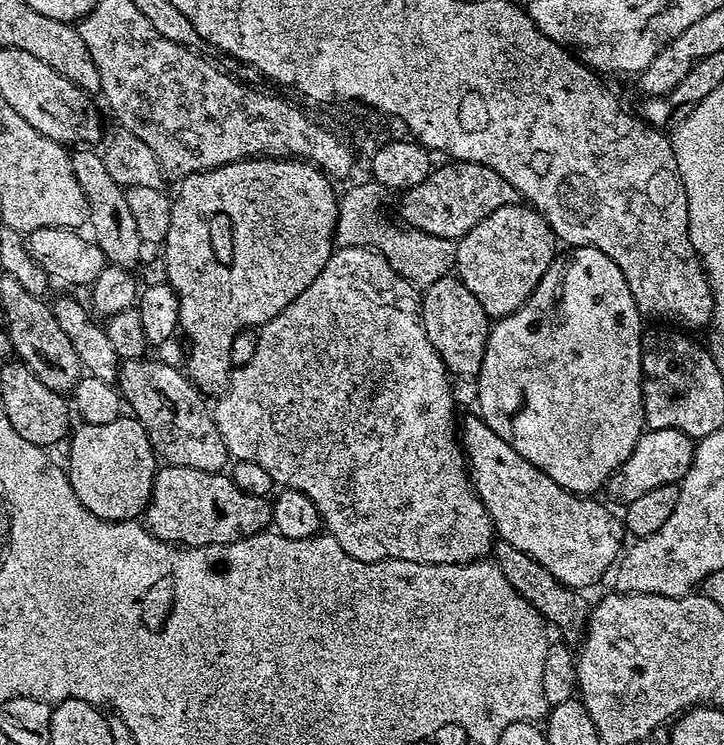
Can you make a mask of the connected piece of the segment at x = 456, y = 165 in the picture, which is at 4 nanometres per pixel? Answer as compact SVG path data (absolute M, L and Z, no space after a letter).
M465 160L444 163L448 164L442 165L441 168L440 165L433 167L426 182L418 182L418 186L414 186L399 197L401 216L399 219L407 227L459 242L467 232L474 230L474 226L478 226L478 222L482 222L482 218L494 214L494 210L507 204L521 203L520 192L514 190L514 186L510 186L510 182L502 178L502 174L490 170L490 166Z

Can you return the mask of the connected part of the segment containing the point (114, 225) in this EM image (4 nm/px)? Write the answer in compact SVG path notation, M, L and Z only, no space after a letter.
M80 146L71 153L74 178L78 178L78 186L82 186L82 194L88 203L87 227L92 227L90 239L97 244L108 264L117 264L119 268L135 269L141 263L140 248L142 241L138 234L137 223L134 222L133 211L130 210L125 189L114 182L113 176L106 171L106 162L99 151L88 146Z

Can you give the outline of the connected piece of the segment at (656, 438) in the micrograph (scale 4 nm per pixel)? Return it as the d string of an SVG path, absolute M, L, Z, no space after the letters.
M648 428L640 435L630 458L614 470L606 485L607 499L617 500L620 506L627 506L630 502L642 498L642 494L650 494L650 490L658 490L658 486L679 484L690 470L694 462L696 444L692 437L682 434L682 430L654 430Z

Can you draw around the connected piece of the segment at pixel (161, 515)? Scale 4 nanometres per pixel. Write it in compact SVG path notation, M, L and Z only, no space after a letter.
M170 464L157 471L142 520L152 535L165 540L167 544L201 548L207 544L233 544L242 538L265 531L272 522L272 505L265 497L244 493L235 485L231 475L224 472L190 470L186 466Z

